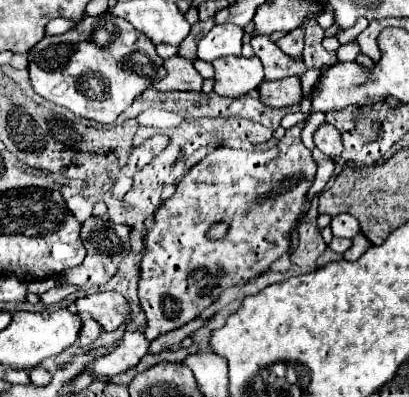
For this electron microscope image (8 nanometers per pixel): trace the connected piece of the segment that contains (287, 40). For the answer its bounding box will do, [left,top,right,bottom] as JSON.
[276,29,304,59]

